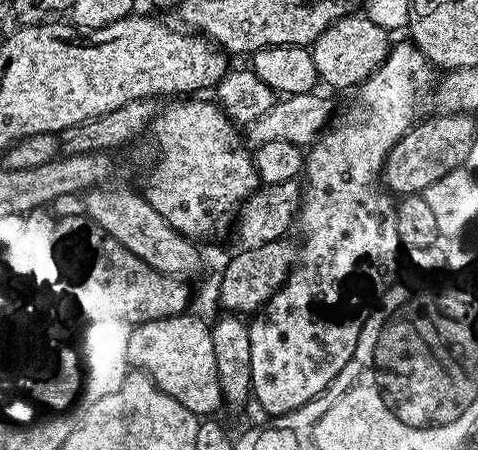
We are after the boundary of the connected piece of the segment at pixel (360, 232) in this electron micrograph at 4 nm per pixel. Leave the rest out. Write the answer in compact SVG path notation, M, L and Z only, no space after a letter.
M404 40L398 45L396 42L385 62L356 86L357 98L346 111L345 122L337 126L334 124L322 133L305 158L299 210L299 256L281 289L275 291L269 302L262 305L248 322L253 397L270 418L281 417L303 407L318 397L336 379L339 371L347 367L351 355L355 355L366 317L379 295L386 292L390 284L389 276L397 269L397 252L401 253L403 249L399 231L395 231L397 201L394 194L382 187L381 168L385 166L385 156L391 147L395 147L406 131L417 124L426 112L424 109L431 105L435 93L435 66L412 40Z

